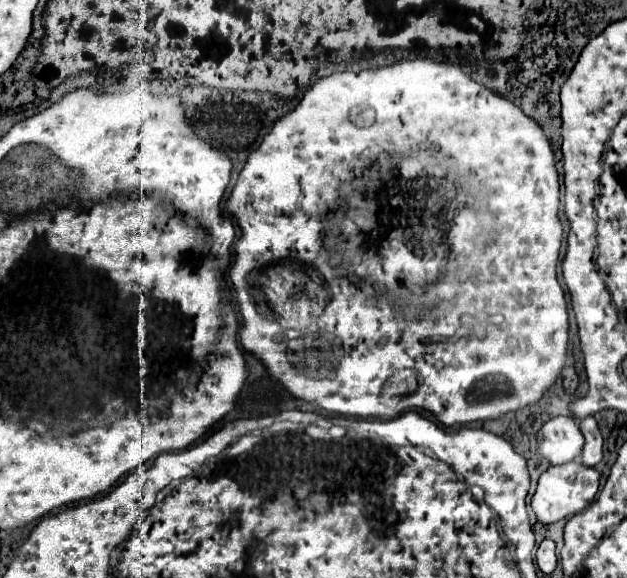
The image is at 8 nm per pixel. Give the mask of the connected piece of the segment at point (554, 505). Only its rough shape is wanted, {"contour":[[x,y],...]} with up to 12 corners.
{"contour":[[579,461],[539,477],[531,505],[541,523],[593,501],[599,471]]}

